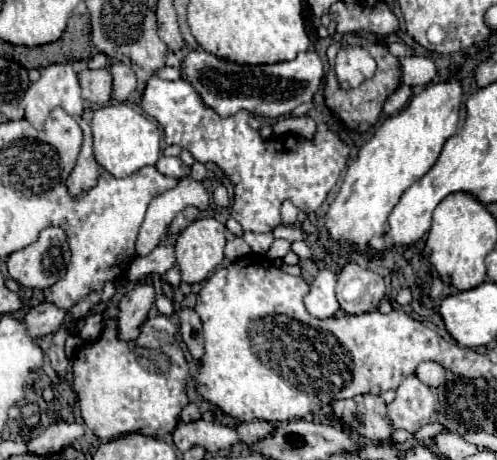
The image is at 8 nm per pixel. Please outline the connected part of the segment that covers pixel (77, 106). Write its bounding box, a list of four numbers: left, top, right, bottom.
[22,64,84,128]

